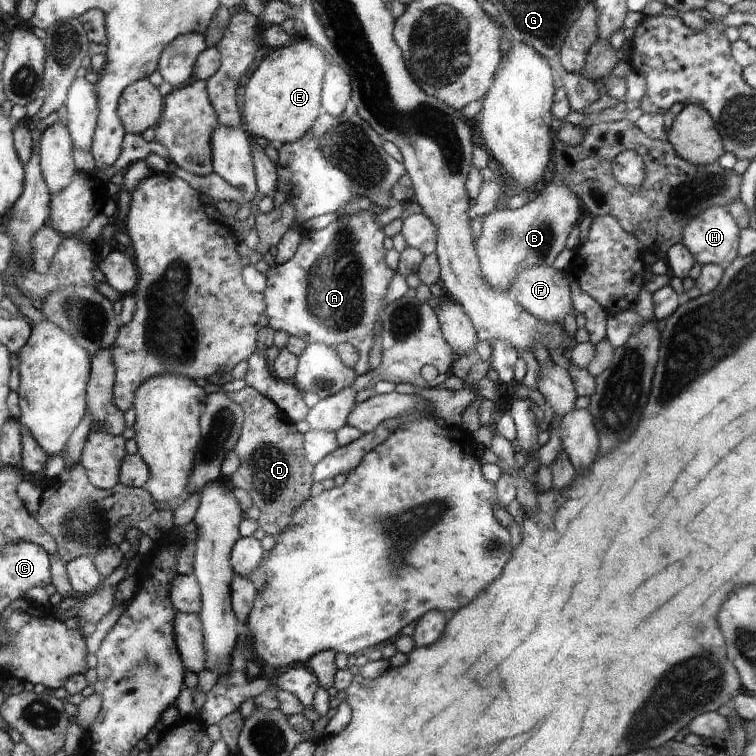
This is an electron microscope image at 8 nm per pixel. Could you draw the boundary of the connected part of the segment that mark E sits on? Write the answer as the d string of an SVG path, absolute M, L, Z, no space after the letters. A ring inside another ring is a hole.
M293 39L289 45L272 50L264 57L252 78L246 84L244 92L244 123L251 137L265 138L272 144L292 143L305 136L320 116L320 90L323 90L322 80L326 71L326 58L320 52L319 46L314 46L307 39Z

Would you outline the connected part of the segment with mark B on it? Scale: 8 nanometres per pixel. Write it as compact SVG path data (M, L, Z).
M556 174L542 192L530 197L530 201L521 208L489 213L482 224L482 235L475 241L484 276L495 288L504 289L504 280L510 280L510 274L519 274L530 266L553 266L554 258L565 250L566 236L578 218L578 198Z

